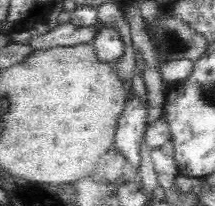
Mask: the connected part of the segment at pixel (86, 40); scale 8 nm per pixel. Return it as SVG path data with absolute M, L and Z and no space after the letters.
M70 21L44 33L44 35L32 36L30 44L35 50L46 50L55 47L79 46L92 43L100 30L112 29L112 25L96 23L90 26L76 26Z

